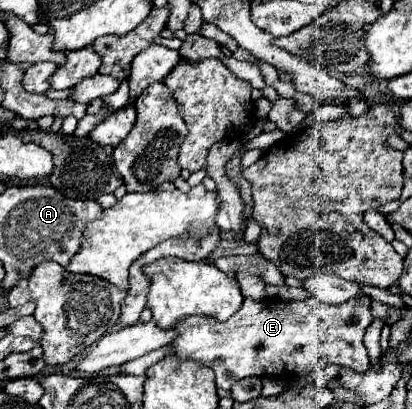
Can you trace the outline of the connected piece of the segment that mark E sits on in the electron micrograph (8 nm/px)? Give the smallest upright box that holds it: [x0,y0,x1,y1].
[168,298,372,390]

